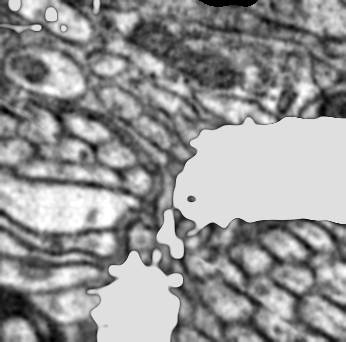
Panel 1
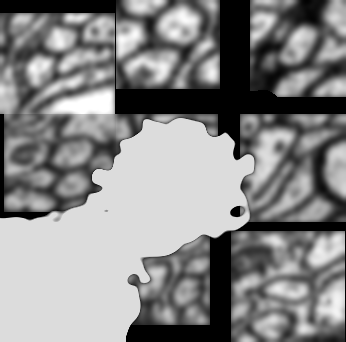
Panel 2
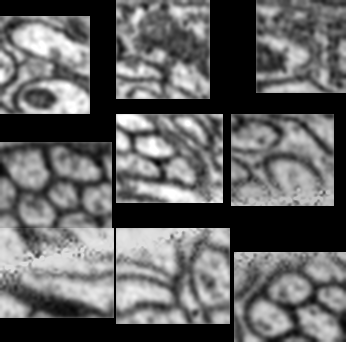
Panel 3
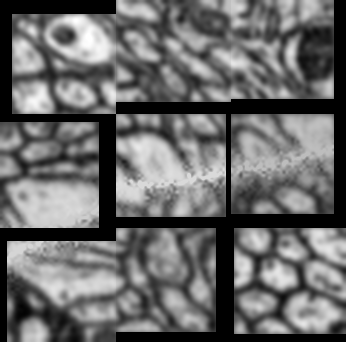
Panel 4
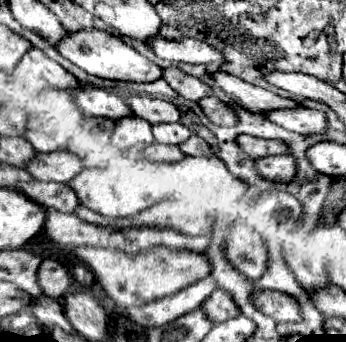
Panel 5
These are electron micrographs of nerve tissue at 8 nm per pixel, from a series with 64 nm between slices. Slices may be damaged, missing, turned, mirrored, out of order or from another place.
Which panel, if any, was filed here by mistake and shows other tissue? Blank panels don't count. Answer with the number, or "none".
none

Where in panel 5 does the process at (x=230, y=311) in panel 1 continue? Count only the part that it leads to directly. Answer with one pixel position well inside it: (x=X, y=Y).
(x=331, y=301)

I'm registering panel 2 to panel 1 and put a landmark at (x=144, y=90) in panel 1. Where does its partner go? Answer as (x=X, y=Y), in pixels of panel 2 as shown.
(x=259, y=304)

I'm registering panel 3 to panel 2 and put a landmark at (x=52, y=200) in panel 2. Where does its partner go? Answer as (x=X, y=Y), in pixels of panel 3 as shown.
(x=50, y=222)

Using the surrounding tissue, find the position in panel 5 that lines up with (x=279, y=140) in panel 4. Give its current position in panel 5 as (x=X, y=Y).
(x=345, y=140)

